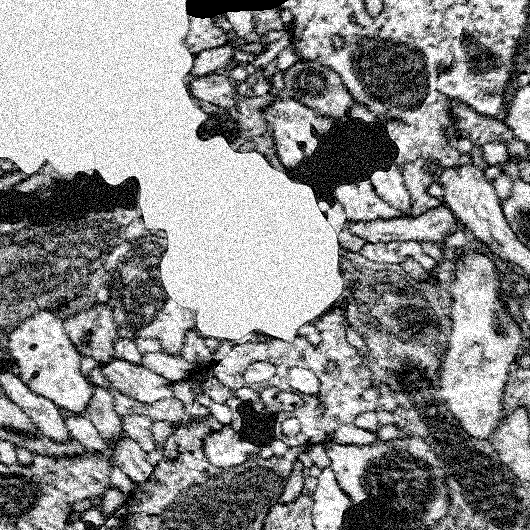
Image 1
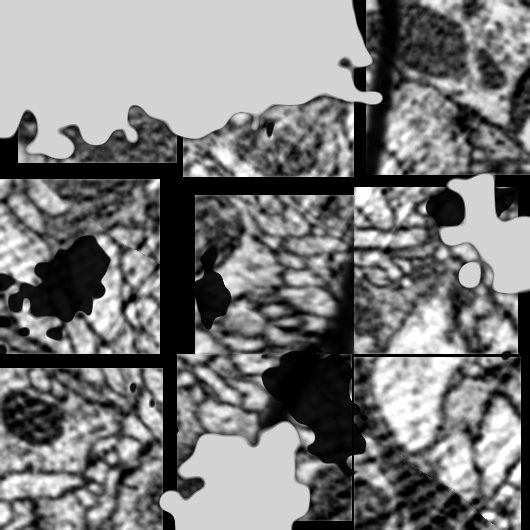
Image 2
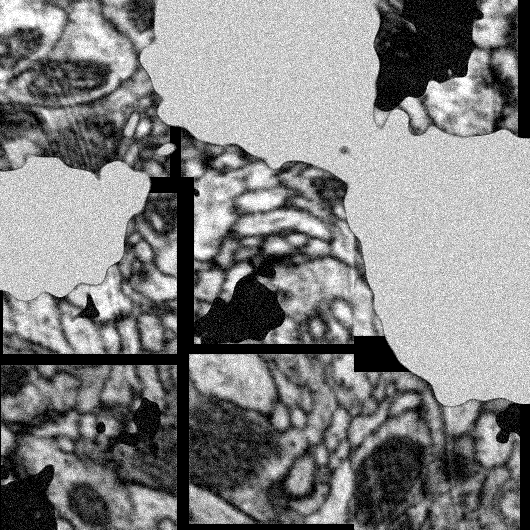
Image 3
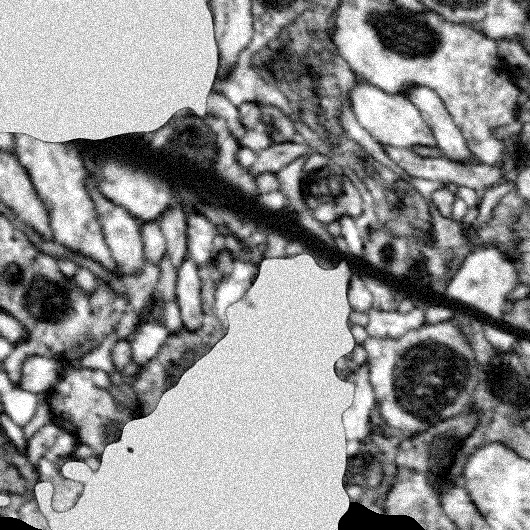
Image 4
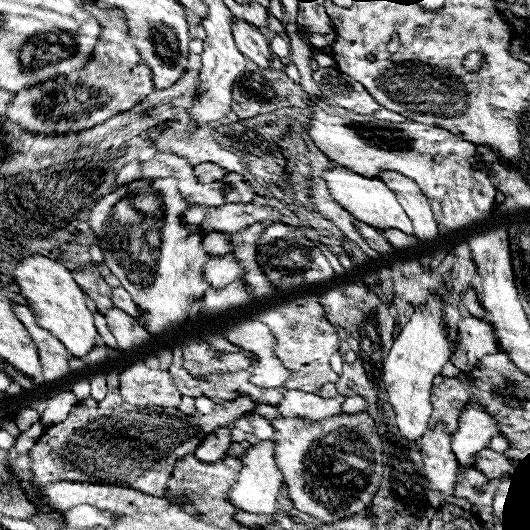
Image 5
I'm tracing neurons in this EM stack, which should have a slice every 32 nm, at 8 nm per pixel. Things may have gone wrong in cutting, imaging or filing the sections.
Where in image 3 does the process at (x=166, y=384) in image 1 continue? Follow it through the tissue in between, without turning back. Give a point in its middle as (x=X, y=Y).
(x=147, y=279)

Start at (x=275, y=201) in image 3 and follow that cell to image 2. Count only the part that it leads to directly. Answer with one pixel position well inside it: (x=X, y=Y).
(x=298, y=278)

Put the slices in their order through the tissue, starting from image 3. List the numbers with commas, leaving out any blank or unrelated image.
3, 4, 5, 2, 1

